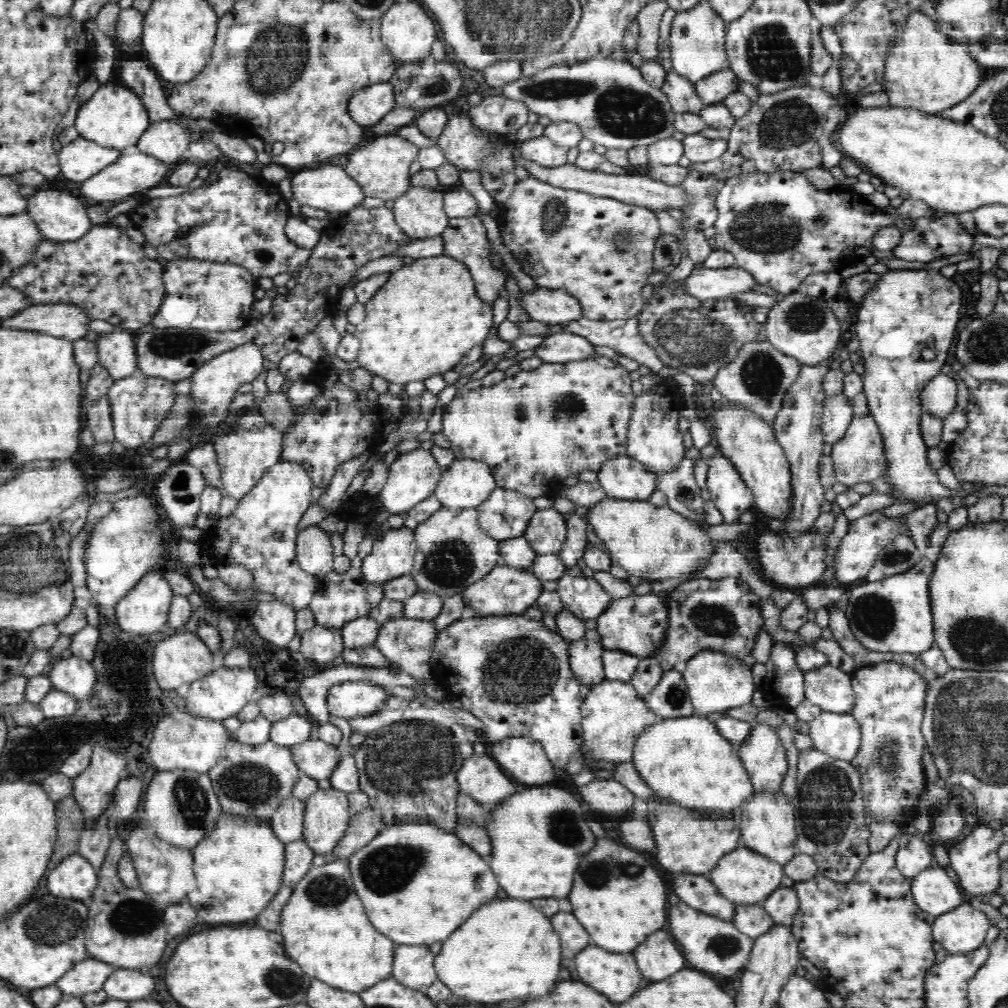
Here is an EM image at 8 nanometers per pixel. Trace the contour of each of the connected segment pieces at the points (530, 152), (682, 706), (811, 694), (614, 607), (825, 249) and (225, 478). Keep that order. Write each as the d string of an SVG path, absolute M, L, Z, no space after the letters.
M545 134L538 138L524 141L518 148L518 153L524 159L539 164L540 167L561 167L568 162L568 147L554 144Z
M675 669L664 671L658 685L644 698L660 719L682 718L695 712L683 674Z
M832 666L816 668L804 672L805 699L819 706L823 711L850 713L856 702L852 689L851 675L842 669Z
M650 592L644 595L631 594L613 600L597 618L597 631L604 649L623 651L644 659L656 658L657 652L668 638L669 607L667 601Z
M778 170L774 174L740 174L728 178L716 194L715 210L718 211L714 224L717 230L714 236L716 248L732 253L736 259L735 266L747 270L758 284L769 284L784 295L795 292L806 276L814 272L840 272L862 257L870 256L872 248L875 248L873 238L878 228L896 224L886 209L870 204L852 188L843 185L820 190L812 186L801 172L793 170Z
M270 424L255 430L234 428L230 433L220 436L213 448L218 458L224 494L236 500L244 499L257 486L258 480L282 461L283 436L280 430Z

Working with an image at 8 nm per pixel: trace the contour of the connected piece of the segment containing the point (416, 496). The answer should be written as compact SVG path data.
M423 445L414 451L408 451L398 456L389 468L389 478L380 491L378 500L390 514L404 515L410 508L414 508L416 504L420 504L422 500L426 500L428 496L434 494L442 476L442 470L430 453L429 446Z

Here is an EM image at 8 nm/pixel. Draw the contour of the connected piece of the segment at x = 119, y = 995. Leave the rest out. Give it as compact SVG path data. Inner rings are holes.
M117 968L106 979L102 989L108 998L118 1000L142 1000L148 998L156 990L156 982L152 974L144 974L140 970Z

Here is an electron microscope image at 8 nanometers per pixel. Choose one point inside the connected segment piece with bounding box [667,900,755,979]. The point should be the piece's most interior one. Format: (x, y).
(714, 946)

